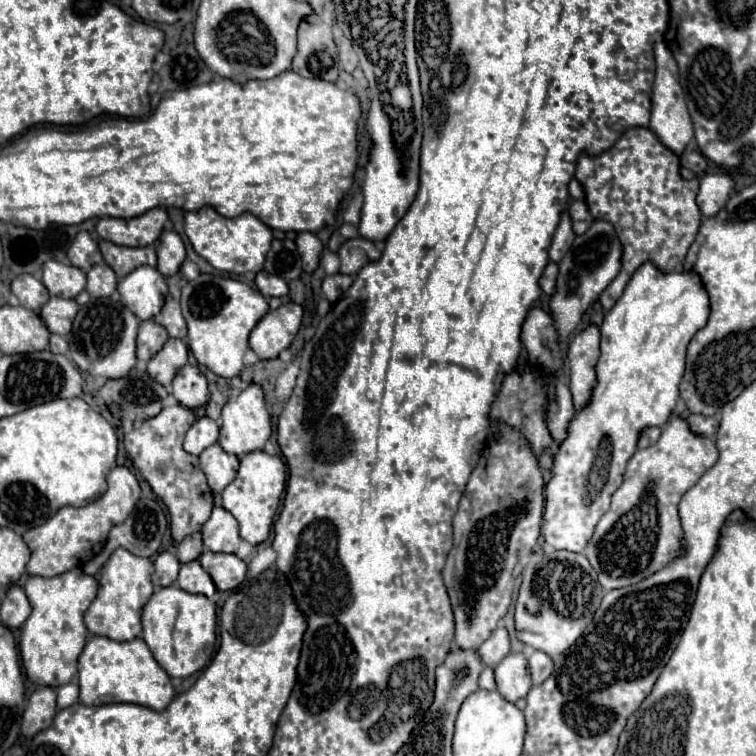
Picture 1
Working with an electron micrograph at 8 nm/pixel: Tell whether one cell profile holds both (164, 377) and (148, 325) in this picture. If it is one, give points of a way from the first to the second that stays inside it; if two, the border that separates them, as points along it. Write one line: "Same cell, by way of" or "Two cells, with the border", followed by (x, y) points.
Two cells, with the border (144, 365), (163, 348), (170, 337)

